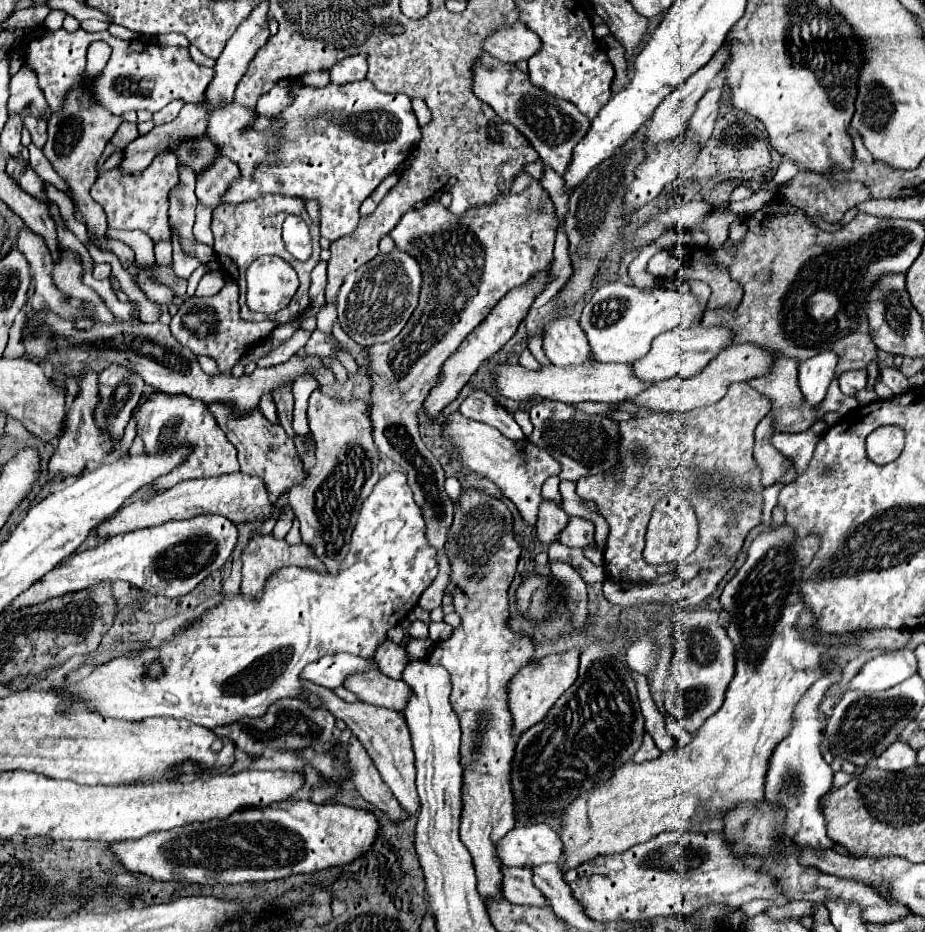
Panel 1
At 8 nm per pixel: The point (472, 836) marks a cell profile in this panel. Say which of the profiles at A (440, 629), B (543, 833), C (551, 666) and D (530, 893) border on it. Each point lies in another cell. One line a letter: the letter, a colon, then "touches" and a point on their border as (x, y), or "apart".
A: touches (446, 638)
B: touches (497, 845)
C: touches (508, 698)
D: touches (501, 882)

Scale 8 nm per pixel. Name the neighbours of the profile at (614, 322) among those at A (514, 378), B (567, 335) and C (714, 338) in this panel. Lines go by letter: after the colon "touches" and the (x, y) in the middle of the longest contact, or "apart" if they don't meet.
A: touches (613, 362)
B: touches (586, 341)
C: touches (661, 334)

